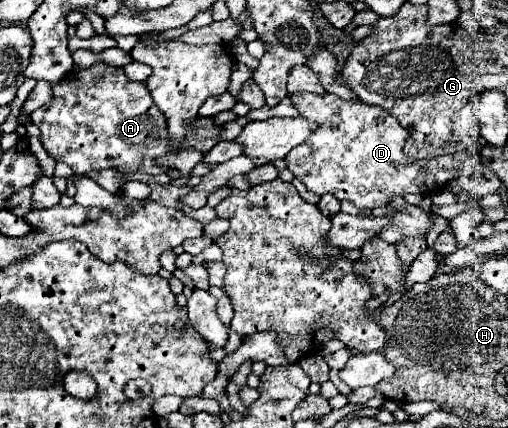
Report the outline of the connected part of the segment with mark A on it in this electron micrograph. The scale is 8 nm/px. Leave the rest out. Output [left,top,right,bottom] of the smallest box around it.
[31,64,171,174]

